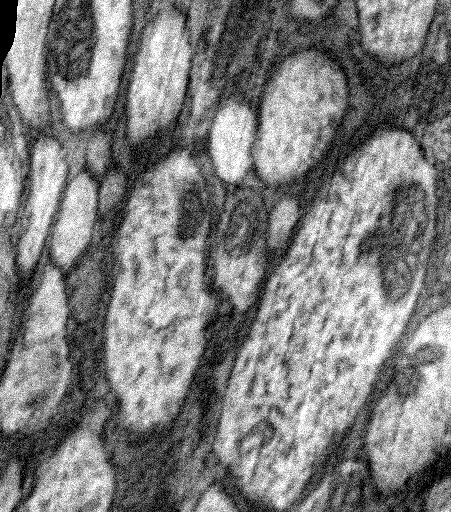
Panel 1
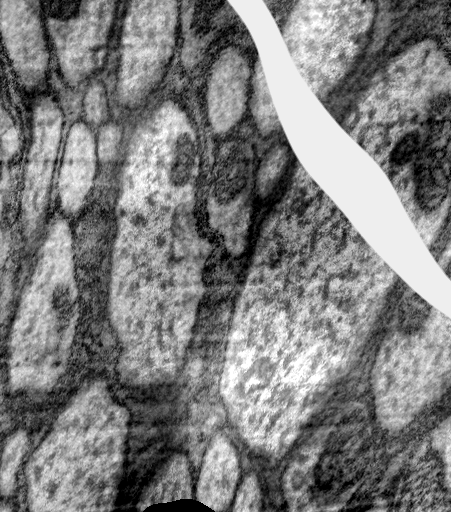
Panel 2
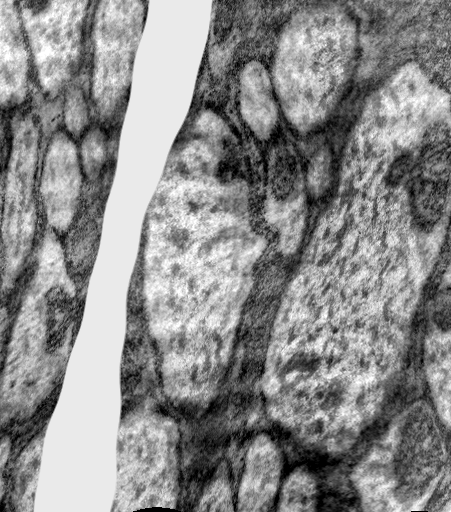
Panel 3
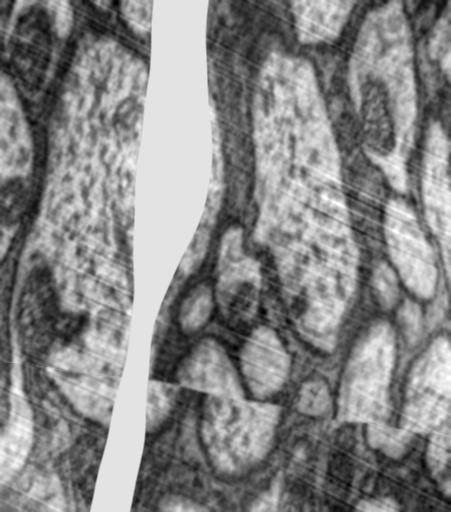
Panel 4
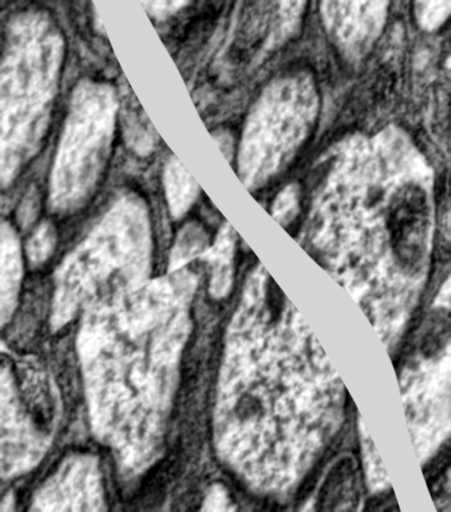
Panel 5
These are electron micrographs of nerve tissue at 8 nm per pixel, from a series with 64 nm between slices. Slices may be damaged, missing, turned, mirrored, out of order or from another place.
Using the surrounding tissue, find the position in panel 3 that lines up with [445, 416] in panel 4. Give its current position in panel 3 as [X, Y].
[46, 15]

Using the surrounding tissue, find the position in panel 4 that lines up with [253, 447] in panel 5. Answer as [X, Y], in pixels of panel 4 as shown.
[116, 76]

